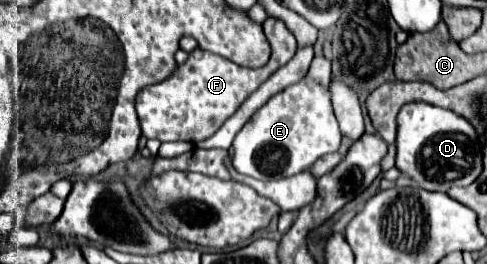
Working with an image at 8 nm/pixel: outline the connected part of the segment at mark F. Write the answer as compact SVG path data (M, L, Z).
M267 18L263 30L269 34L271 42L271 58L263 68L241 68L219 54L195 48L183 64L177 64L167 80L141 90L137 94L137 114L145 138L157 138L159 142L185 140L193 144L211 138L249 98L249 94L255 92L273 72L285 66L297 52L297 42L281 20Z

